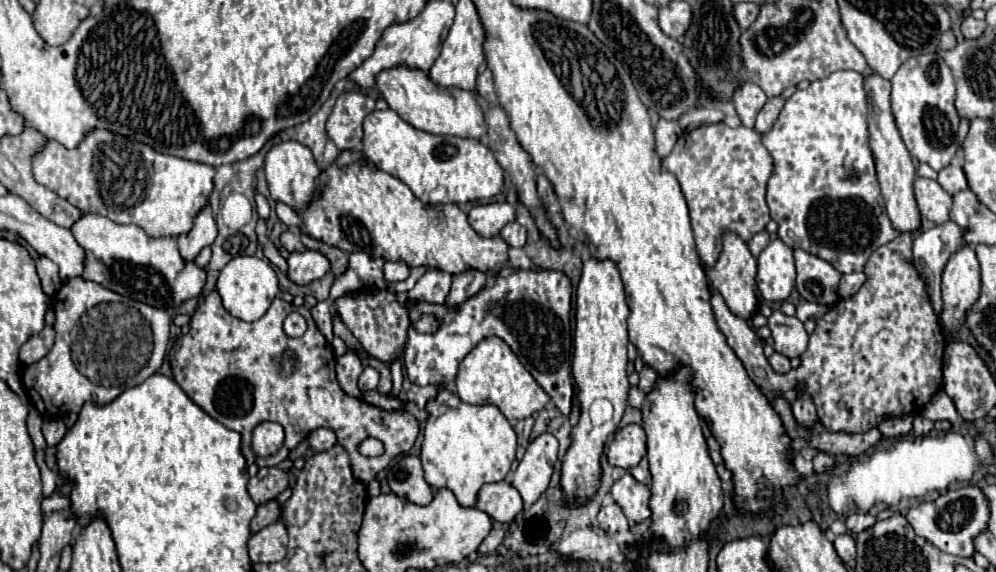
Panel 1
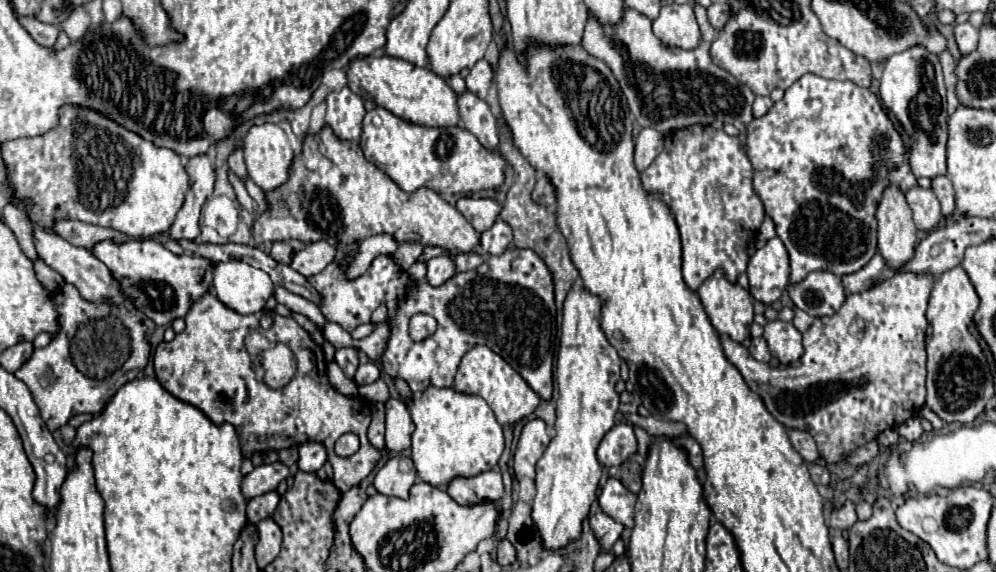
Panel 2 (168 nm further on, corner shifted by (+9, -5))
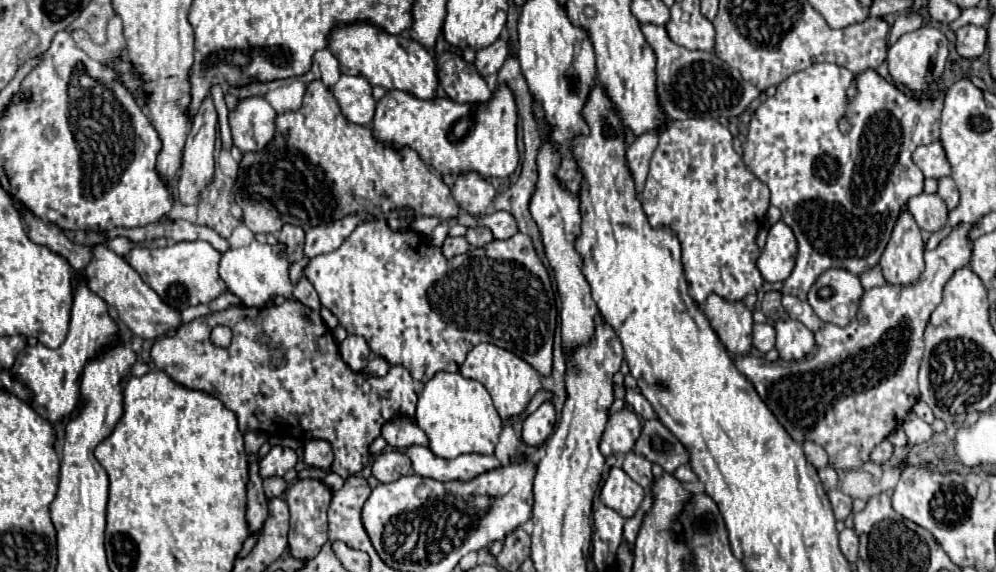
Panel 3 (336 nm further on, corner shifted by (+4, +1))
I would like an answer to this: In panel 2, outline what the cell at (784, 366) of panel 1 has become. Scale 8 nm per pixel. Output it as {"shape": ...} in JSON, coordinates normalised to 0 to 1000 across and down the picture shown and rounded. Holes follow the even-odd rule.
{"shape":[[[765,587],[763,591],[755,591],[755,601],[753,601],[751,612],[763,633],[771,633],[773,629],[773,612],[771,612],[771,601],[769,601],[769,594]]]}

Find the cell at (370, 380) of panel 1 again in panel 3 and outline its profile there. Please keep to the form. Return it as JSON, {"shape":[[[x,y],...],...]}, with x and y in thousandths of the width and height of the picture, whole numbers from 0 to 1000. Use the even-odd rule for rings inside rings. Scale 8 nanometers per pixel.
{"shape":[[[372,626],[366,650],[372,657],[387,657],[391,650],[391,633],[387,633],[387,626]]]}

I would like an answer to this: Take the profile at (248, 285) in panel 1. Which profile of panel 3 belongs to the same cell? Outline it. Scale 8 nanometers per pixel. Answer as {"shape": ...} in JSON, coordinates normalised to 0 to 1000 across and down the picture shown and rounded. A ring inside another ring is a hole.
{"shape":[[[254,423],[246,434],[236,434],[224,444],[220,462],[220,483],[228,497],[228,507],[236,514],[246,535],[264,538],[266,528],[274,517],[284,517],[295,523],[293,517],[294,497],[290,493],[290,458],[284,448],[284,430],[270,430],[264,423]]]}

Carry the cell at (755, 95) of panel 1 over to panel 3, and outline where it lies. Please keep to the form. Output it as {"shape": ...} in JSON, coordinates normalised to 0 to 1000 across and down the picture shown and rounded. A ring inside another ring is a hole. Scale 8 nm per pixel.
{"shape":[[[646,42],[644,56],[660,98],[660,178],[672,210],[690,206],[744,206],[752,182],[762,171],[762,157],[746,140],[742,122],[728,115],[724,101],[708,87],[690,87],[676,77],[666,45]]]}

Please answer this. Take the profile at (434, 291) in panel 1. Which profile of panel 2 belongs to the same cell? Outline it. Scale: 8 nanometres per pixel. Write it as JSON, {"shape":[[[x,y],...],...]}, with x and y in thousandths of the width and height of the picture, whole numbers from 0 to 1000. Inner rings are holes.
{"shape":[[[446,441],[444,448],[438,448],[438,451],[430,455],[428,490],[430,490],[434,500],[442,500],[442,497],[446,497],[450,486],[454,486],[456,476],[458,476],[456,451],[450,448],[450,441]]]}

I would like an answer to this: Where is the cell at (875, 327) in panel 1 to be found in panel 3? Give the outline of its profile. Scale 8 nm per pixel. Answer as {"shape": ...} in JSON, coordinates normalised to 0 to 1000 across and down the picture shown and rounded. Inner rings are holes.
{"shape":[[[961,395],[961,402],[957,402],[957,409],[949,416],[949,423],[945,423],[939,437],[929,441],[929,472],[921,493],[911,500],[889,493],[887,500],[868,507],[860,552],[848,573],[826,566],[826,573],[818,580],[820,615],[814,626],[784,636],[782,629],[770,633],[766,622],[756,619],[744,619],[742,626],[738,622],[740,647],[754,664],[764,699],[774,713],[774,720],[794,759],[794,766],[798,773],[816,769],[824,776],[832,794],[832,811],[838,822],[856,822],[870,808],[877,780],[891,766],[893,755],[907,738],[917,706],[923,699],[921,650],[929,615],[927,577],[933,563],[935,545],[945,531],[949,493],[959,472],[973,462],[975,423],[973,416],[969,416],[969,402],[973,402],[973,395]]]}

